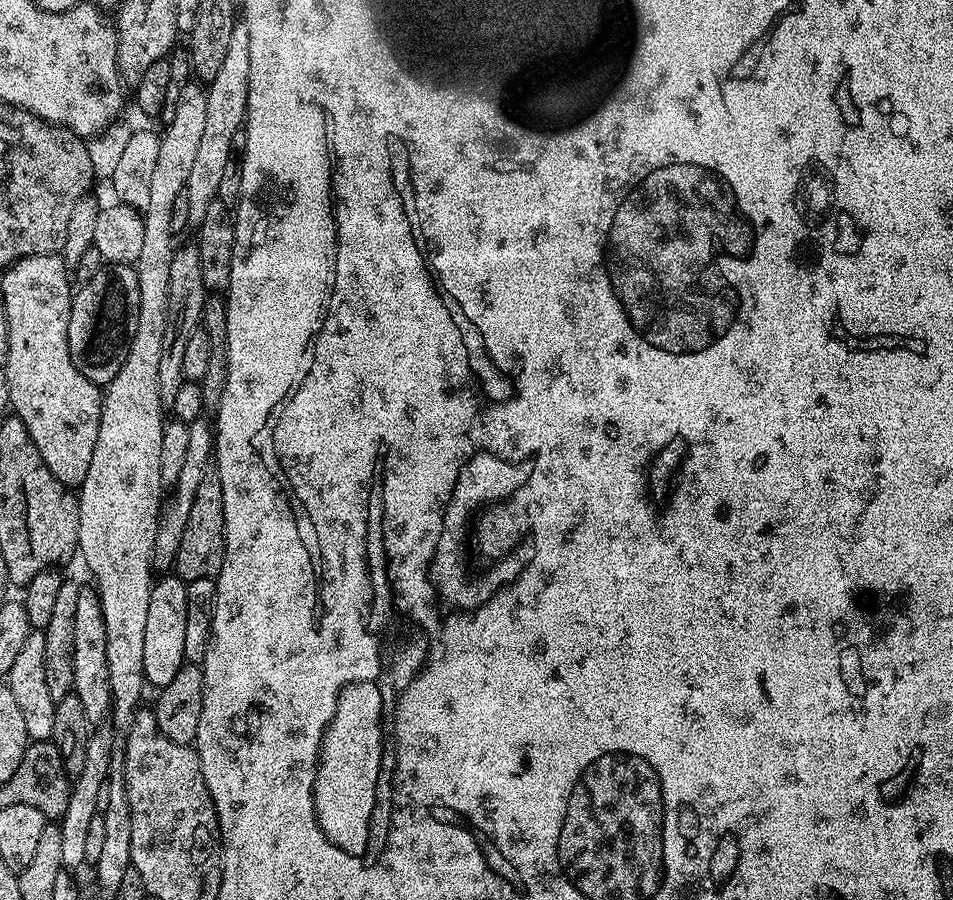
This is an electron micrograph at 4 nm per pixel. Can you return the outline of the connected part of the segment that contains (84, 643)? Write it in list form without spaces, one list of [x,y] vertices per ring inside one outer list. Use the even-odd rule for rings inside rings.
[[[82,590],[78,594],[78,610],[74,614],[74,695],[86,709],[89,725],[100,726],[113,711],[110,690],[110,666],[106,660],[106,622],[102,616],[100,598],[95,591]]]

